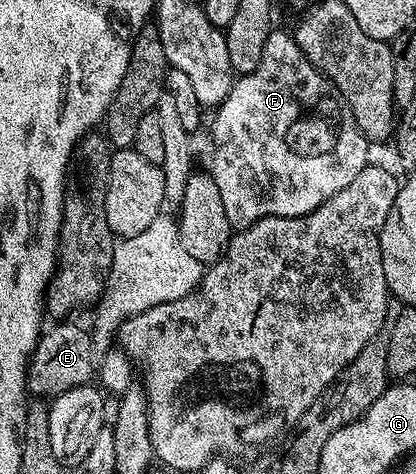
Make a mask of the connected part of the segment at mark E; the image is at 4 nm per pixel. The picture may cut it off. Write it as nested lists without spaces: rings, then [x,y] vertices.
[[[57,322],[54,328],[46,327],[41,333],[32,356],[29,358],[29,366],[27,369],[27,388],[34,397],[52,398],[63,394],[72,388],[84,388],[94,379],[95,376],[95,353],[93,351],[90,333],[80,328],[77,324],[69,324],[73,322]]]

